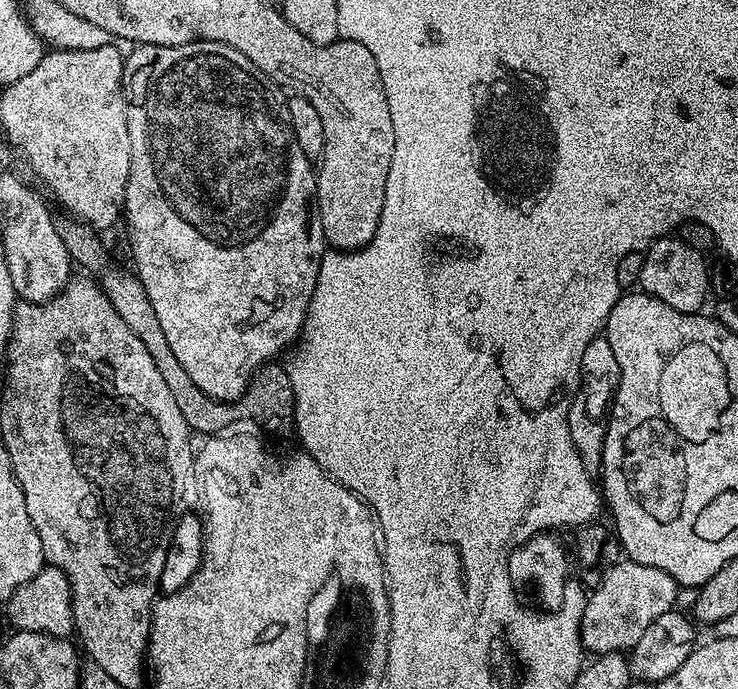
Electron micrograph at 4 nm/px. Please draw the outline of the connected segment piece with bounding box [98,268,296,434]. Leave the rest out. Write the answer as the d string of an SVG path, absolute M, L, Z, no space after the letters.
M108 268L104 272L104 277L99 277L98 283L104 289L106 298L110 298L110 302L114 306L114 310L118 310L118 318L122 318L122 322L126 322L126 326L130 326L130 330L134 330L134 334L138 334L142 346L146 346L146 350L150 353L150 358L154 358L154 366L158 366L158 374L162 374L166 387L170 389L170 394L174 394L174 403L178 405L178 410L182 410L182 418L186 418L189 429L193 433L204 432L203 434L220 434L231 426L235 420L261 420L264 424L269 424L272 428L284 432L293 427L294 421L294 390L290 386L290 378L288 377L287 367L280 362L269 362L263 364L257 370L252 378L244 395L235 402L225 402L215 400L206 394L202 394L202 390L198 390L198 386L194 386L194 382L190 382L190 374L186 374L186 370L182 370L182 366L178 362L178 358L174 358L174 354L170 351L170 342L166 342L166 334L162 331L162 325L158 323L158 318L154 314L154 306L150 306L150 298L146 298L146 290L142 286L139 276L131 271L123 272L120 268Z

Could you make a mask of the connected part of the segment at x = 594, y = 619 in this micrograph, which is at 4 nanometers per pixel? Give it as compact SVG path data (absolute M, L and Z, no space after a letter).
M627 558L621 559L620 563L610 566L610 570L604 572L602 582L597 588L591 589L584 605L584 617L580 620L580 642L585 649L592 654L603 654L605 652L620 652L631 650L646 634L650 622L654 618L662 618L662 614L673 611L677 607L676 592L678 585L666 570L658 570L654 566L642 566L638 562Z

